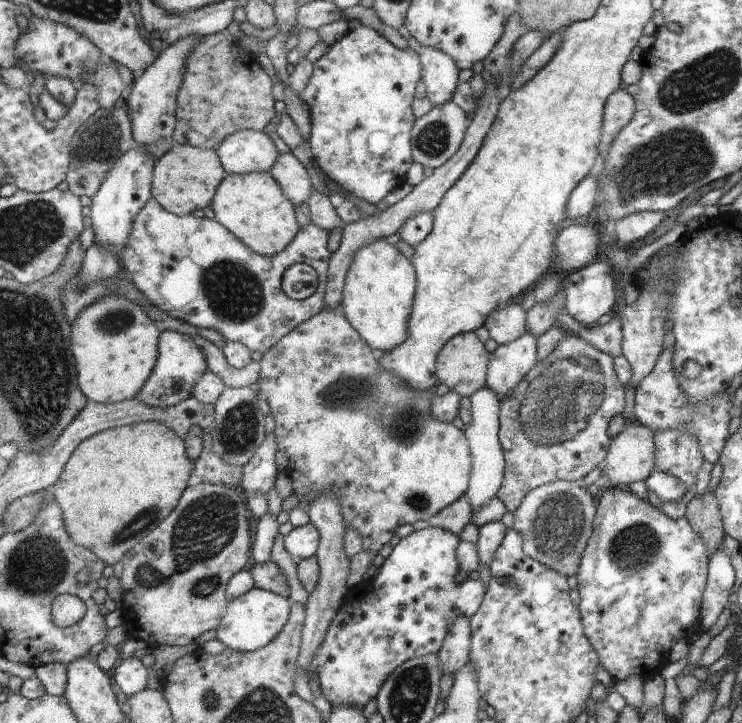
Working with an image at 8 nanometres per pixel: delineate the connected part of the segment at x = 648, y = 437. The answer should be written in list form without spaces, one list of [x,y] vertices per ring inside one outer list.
[[[630,425],[611,439],[602,468],[606,488],[628,488],[630,484],[646,481],[654,467],[654,432],[643,425]]]

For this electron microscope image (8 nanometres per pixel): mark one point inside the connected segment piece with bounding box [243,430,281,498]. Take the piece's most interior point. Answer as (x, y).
(261, 474)

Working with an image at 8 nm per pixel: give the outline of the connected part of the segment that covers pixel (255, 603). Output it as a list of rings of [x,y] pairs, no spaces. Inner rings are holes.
[[[256,588],[231,602],[223,624],[218,628],[217,639],[226,647],[238,651],[258,651],[269,646],[288,625],[293,601],[283,595]]]

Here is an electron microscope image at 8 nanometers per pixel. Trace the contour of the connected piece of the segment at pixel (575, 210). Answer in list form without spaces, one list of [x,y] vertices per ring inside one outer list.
[[[592,172],[572,190],[567,201],[567,219],[574,220],[576,225],[586,225],[585,219],[589,218],[594,210],[597,191],[597,174]]]

